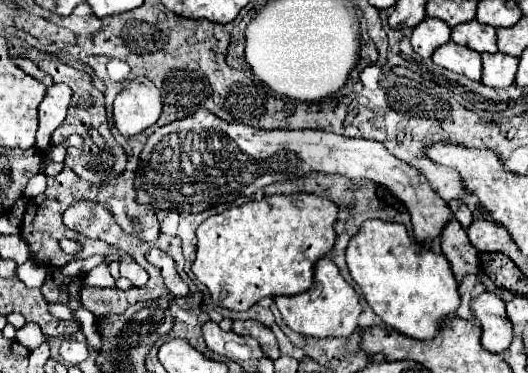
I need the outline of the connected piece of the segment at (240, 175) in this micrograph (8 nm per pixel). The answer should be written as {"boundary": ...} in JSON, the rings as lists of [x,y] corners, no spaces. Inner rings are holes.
{"boundary":[[[198,109],[192,117],[156,127],[140,153],[140,165],[134,173],[134,189],[138,203],[148,203],[164,211],[200,213],[216,205],[230,203],[236,197],[250,197],[270,183],[296,179],[310,169],[322,173],[338,173],[348,179],[370,179],[384,185],[406,205],[412,217],[414,237],[420,243],[438,241],[438,237],[442,237],[440,249],[446,255],[458,281],[470,273],[478,273],[478,251],[468,241],[462,225],[456,219],[450,219],[452,211],[448,205],[440,199],[440,195],[430,187],[428,179],[418,169],[394,157],[378,141],[352,139],[318,129],[264,131],[242,123],[228,123],[206,109]]]}

